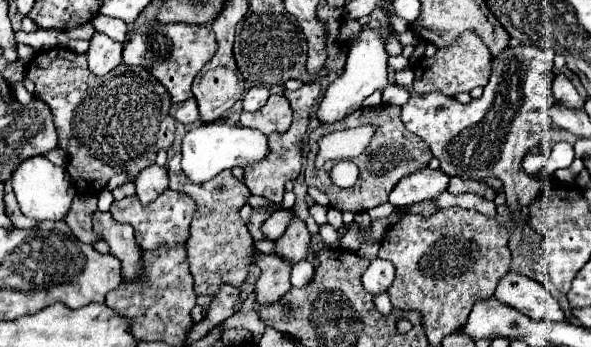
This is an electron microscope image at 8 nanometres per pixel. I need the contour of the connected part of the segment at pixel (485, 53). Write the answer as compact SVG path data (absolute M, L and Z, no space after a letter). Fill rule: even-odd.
M464 32L458 42L454 42L450 48L440 48L434 56L418 60L412 70L416 72L412 90L416 94L426 94L440 90L446 96L456 96L458 92L470 92L476 86L486 86L490 76L490 50L486 44L472 32Z

